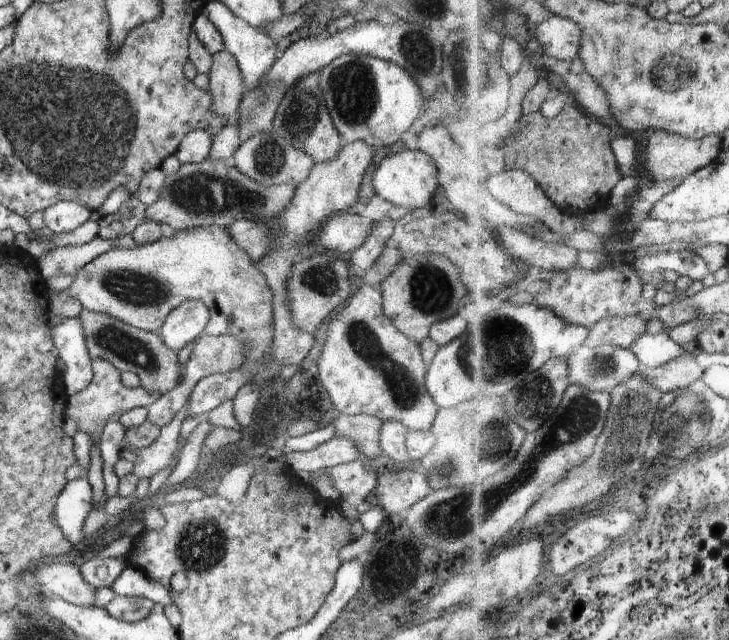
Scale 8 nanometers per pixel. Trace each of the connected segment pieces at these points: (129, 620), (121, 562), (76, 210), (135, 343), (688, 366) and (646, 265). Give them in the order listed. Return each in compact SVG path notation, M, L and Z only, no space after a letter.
M116 595L106 606L105 609L110 616L126 622L126 624L136 624L146 620L150 616L155 602L147 598L126 597L125 595Z
M87 556L79 563L78 567L84 582L88 582L97 589L102 586L112 586L128 565L127 558L122 558L122 556L106 559Z
M57 201L42 211L45 226L56 234L72 232L91 219L91 211L74 201Z
M82 309L78 314L82 328L84 328L84 338L86 338L86 348L91 360L102 358L110 363L116 370L130 371L141 380L141 386L148 392L160 392L164 394L176 388L176 380L180 378L182 366L178 362L178 355L174 350L166 348L159 334L146 332L110 316L110 314L100 314L88 309Z
M680 356L658 368L641 365L638 374L642 374L645 379L648 378L654 388L658 388L662 394L666 394L692 386L694 382L703 378L705 369L698 364L696 358Z
M683 250L642 257L636 260L634 267L641 276L645 273L674 270L681 276L692 277L694 280L703 279L710 272L708 262L700 254Z

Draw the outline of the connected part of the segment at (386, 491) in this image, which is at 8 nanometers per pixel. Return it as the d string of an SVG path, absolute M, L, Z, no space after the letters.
M416 467L411 471L381 471L377 476L376 486L370 499L385 511L386 516L405 516L415 502L432 493L430 484Z

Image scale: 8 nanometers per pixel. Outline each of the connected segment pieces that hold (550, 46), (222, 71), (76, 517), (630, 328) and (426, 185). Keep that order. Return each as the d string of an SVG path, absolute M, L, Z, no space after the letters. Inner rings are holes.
M556 14L541 22L536 32L536 39L546 54L568 62L580 57L582 38L584 30L580 24Z
M226 48L214 54L208 78L208 94L214 100L214 112L235 118L246 88L240 68Z
M86 478L70 481L58 495L54 508L56 522L64 538L75 548L84 545L83 526L94 504L94 492Z
M615 316L601 320L591 328L590 336L585 343L592 347L614 344L630 349L640 336L645 335L648 330L648 321L644 316L632 316L632 318Z
M400 150L399 153L386 156L373 169L369 185L373 184L375 194L394 206L404 206L408 211L424 208L432 202L432 194L436 190L436 164L430 156L418 150Z

